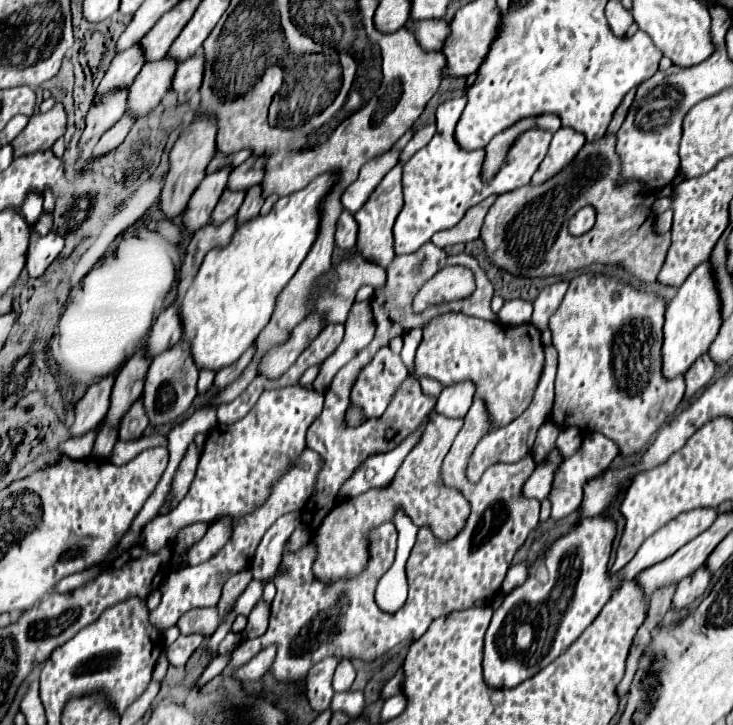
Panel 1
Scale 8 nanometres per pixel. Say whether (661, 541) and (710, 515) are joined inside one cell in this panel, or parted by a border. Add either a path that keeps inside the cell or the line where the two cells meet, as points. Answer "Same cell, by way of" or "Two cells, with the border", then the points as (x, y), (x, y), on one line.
Same cell, by way of (696, 516)

